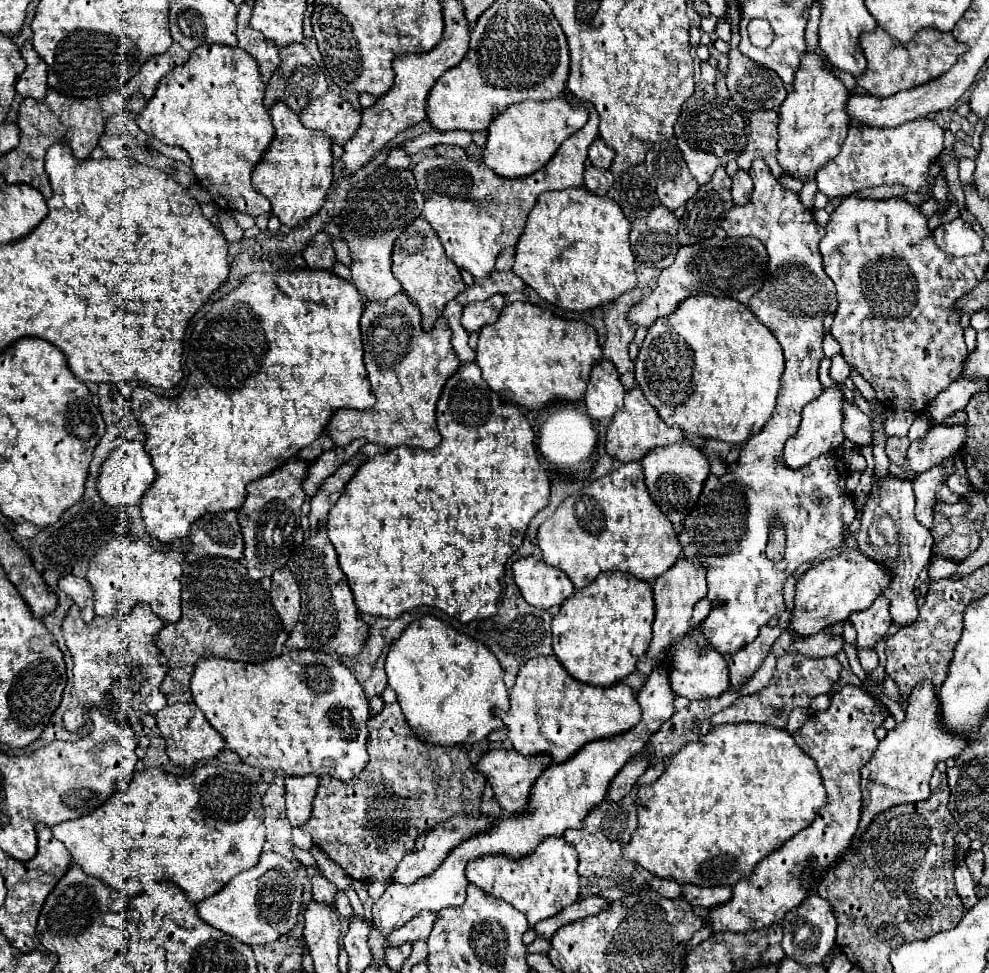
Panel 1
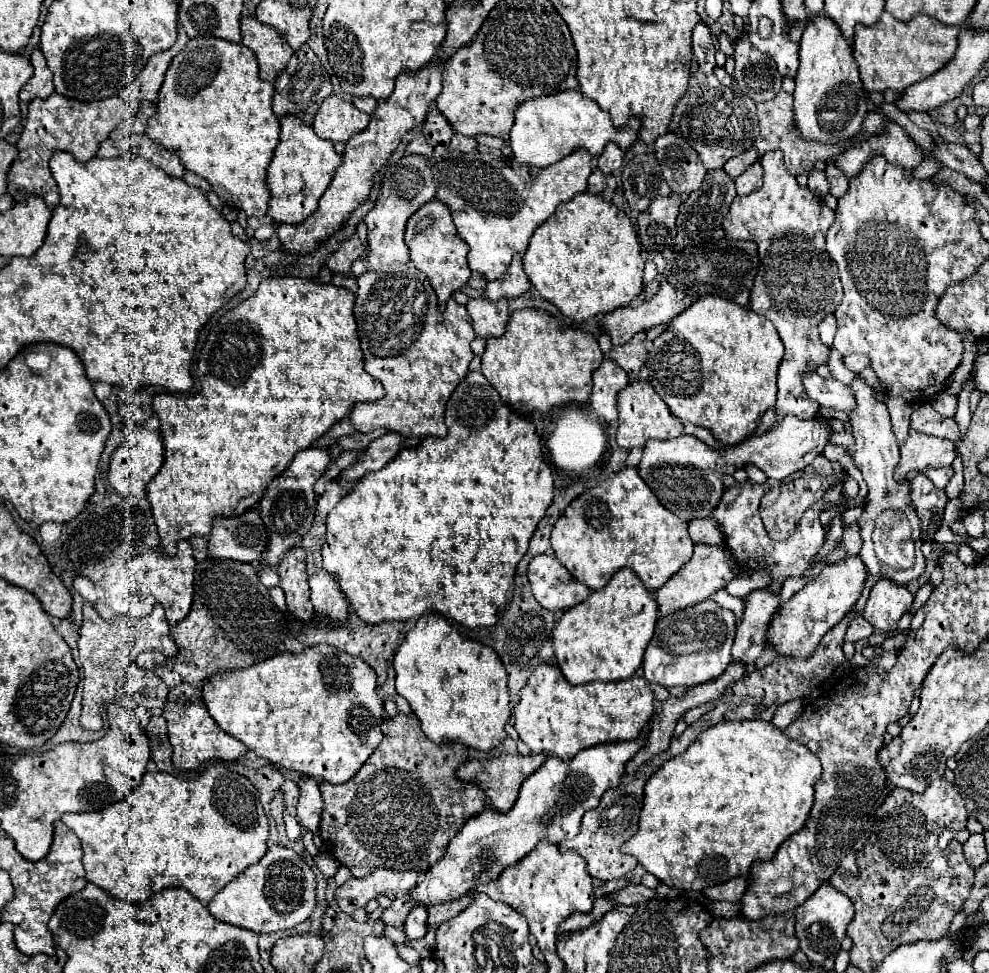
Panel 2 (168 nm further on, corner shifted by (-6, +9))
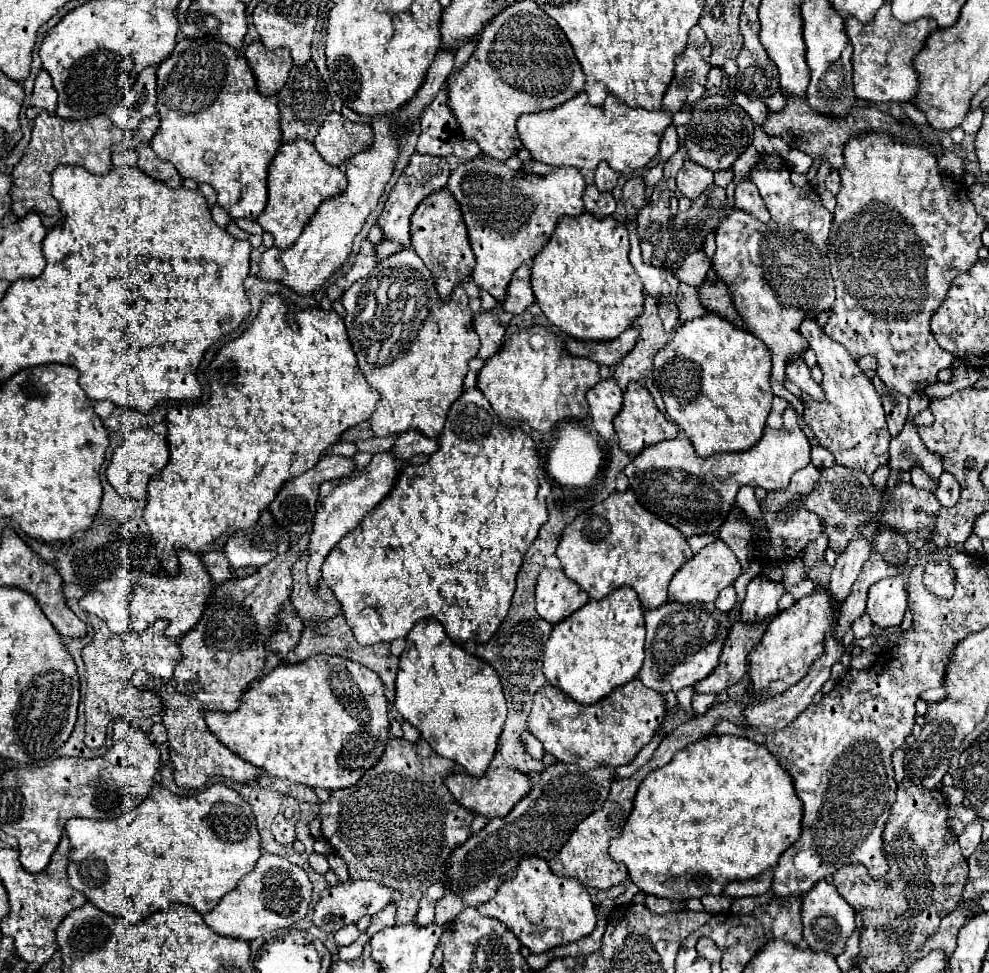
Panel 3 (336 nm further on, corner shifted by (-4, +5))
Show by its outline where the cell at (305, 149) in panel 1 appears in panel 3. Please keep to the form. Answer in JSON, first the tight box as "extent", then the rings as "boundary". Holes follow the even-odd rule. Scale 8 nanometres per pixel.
{"extent":[258,140,346,248],"boundary":[[[296,140],[296,144],[282,144],[276,158],[268,170],[268,202],[264,212],[258,216],[258,224],[274,236],[276,248],[290,248],[302,228],[310,222],[318,206],[346,190],[346,174],[340,168],[332,168],[320,160],[320,154],[306,140]]]}

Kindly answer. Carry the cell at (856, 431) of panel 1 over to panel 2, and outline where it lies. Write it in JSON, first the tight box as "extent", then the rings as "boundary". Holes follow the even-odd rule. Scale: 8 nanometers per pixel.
{"extent":[804,372,856,414],"boundary":[[[816,372],[804,378],[804,386],[810,398],[814,398],[820,406],[836,408],[850,414],[856,408],[856,400],[852,388],[838,380],[824,380]]]}

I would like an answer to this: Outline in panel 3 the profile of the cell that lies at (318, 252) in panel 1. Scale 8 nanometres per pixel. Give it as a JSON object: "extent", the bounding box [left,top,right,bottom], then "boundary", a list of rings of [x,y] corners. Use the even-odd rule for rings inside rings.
{"extent":[346,240,378,284],"boundary":[[[364,240],[362,246],[360,246],[360,254],[356,256],[356,262],[352,266],[352,270],[346,274],[346,280],[350,284],[354,284],[356,280],[360,278],[366,278],[378,264],[378,258],[376,258],[376,248],[370,240]]]}

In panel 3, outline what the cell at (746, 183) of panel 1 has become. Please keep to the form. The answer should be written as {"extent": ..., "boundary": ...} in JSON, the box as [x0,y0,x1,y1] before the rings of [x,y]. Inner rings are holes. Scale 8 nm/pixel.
{"extent":[734,180,770,222],"boundary":[[[742,180],[742,182],[736,184],[734,200],[736,200],[736,208],[738,210],[744,210],[744,212],[752,214],[760,222],[768,222],[770,220],[768,210],[764,206],[764,200],[762,200],[758,188],[750,180]]]}

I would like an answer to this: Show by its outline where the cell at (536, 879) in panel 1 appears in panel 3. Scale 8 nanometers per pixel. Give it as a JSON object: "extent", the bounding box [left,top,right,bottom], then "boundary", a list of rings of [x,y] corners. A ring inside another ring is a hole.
{"extent":[478,856,596,952],"boundary":[[[528,856],[528,860],[522,860],[516,874],[498,888],[492,900],[480,904],[478,912],[506,924],[530,952],[546,952],[554,946],[578,941],[588,936],[596,926],[594,906],[586,888],[578,880],[552,874],[548,862],[538,856]]]}

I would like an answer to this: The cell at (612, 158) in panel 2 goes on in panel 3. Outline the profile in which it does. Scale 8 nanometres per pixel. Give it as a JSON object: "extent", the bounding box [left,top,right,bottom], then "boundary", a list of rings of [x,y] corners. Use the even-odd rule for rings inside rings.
{"extent":[594,164,618,192],"boundary":[[[600,164],[594,172],[594,184],[600,192],[612,192],[616,188],[618,174],[608,168],[608,164]]]}

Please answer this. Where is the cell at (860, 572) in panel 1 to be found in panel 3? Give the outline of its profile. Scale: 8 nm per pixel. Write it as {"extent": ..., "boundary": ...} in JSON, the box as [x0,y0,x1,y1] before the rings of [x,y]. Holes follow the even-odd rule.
{"extent":[748,590,832,702],"boundary":[[[816,590],[814,594],[800,598],[792,608],[778,612],[748,656],[748,680],[752,694],[762,702],[800,682],[808,674],[810,666],[822,656],[822,642],[828,628],[832,628],[832,600],[828,600],[826,590]]]}

